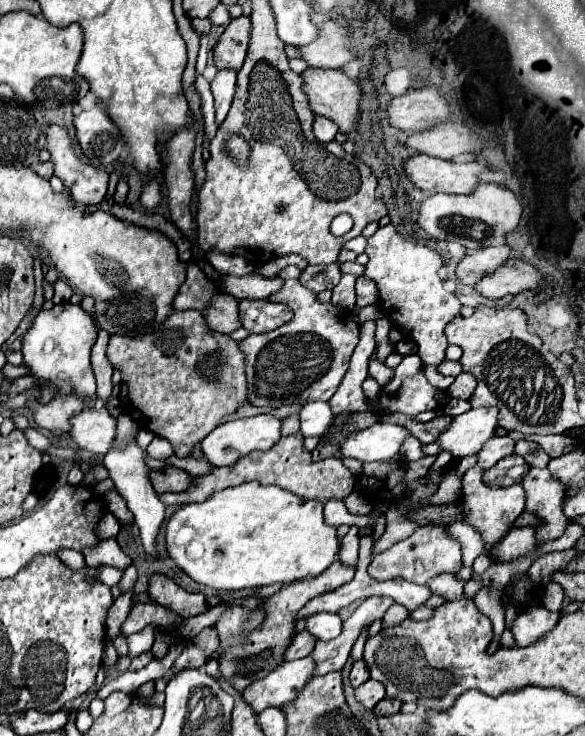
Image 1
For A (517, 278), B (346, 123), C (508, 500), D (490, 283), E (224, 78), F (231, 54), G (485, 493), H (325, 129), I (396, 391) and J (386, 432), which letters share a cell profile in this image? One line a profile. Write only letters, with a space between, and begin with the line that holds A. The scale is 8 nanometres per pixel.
A D
B
C G
E
F
H
I
J

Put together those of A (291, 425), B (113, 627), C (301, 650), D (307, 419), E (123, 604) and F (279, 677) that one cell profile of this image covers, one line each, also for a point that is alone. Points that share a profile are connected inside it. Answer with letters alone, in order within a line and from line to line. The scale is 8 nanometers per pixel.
A
B E
C
D
F

